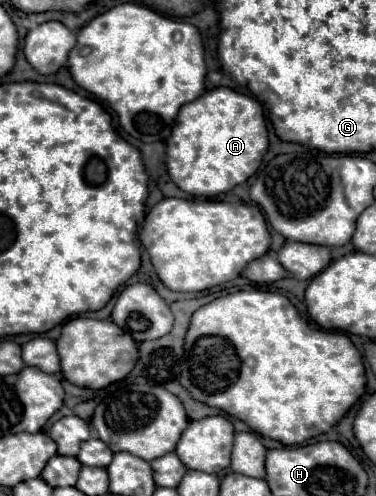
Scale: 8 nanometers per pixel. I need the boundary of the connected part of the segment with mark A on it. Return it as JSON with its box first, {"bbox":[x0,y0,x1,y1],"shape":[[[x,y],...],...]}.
{"bbox":[167,87,269,197],"shape":[[[217,87],[203,93],[199,99],[181,107],[171,137],[167,139],[167,169],[173,183],[195,197],[215,197],[231,191],[235,185],[247,181],[261,165],[261,159],[269,147],[263,107],[257,99],[241,95],[229,87]]]}

